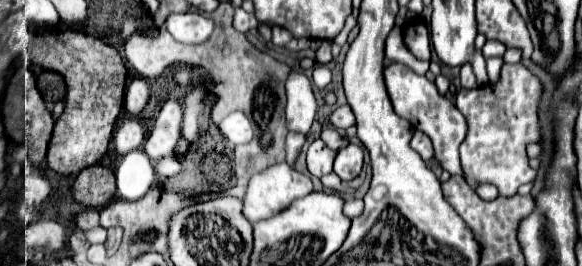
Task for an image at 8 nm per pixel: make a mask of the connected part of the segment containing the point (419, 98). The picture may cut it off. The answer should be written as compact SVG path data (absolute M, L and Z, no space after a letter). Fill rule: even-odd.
M389 64L385 68L385 84L387 84L387 92L391 96L393 108L401 118L407 118L409 124L413 124L417 130L423 130L435 148L435 160L451 174L461 174L461 166L459 166L459 144L465 140L467 134L467 122L465 116L459 114L457 106L447 100L443 94L439 94L437 86L433 80L429 80L427 76L417 76L411 68L407 68L405 64Z

